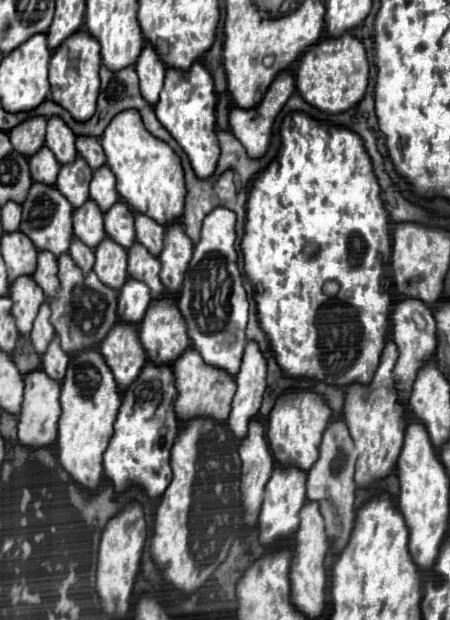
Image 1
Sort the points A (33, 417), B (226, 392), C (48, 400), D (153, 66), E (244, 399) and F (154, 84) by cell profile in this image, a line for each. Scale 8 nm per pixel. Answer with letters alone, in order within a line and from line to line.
A C
B
D F
E

